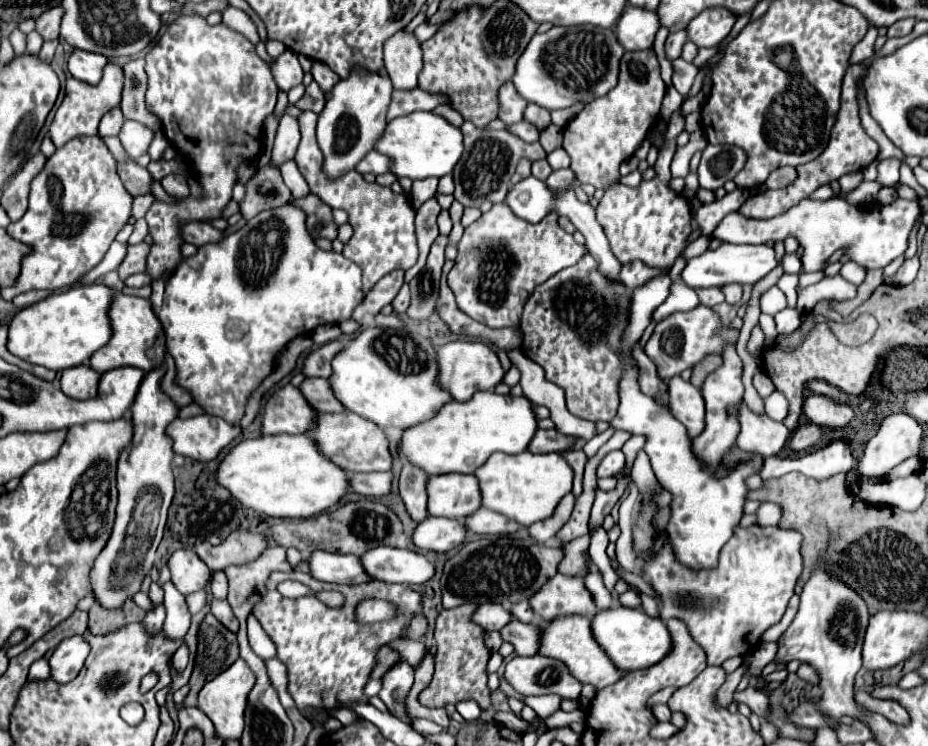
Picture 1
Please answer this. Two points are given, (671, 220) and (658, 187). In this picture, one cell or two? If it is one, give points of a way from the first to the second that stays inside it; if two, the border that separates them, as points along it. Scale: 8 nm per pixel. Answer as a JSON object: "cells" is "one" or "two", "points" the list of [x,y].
{"cells":"one","points":[[665,203]]}

